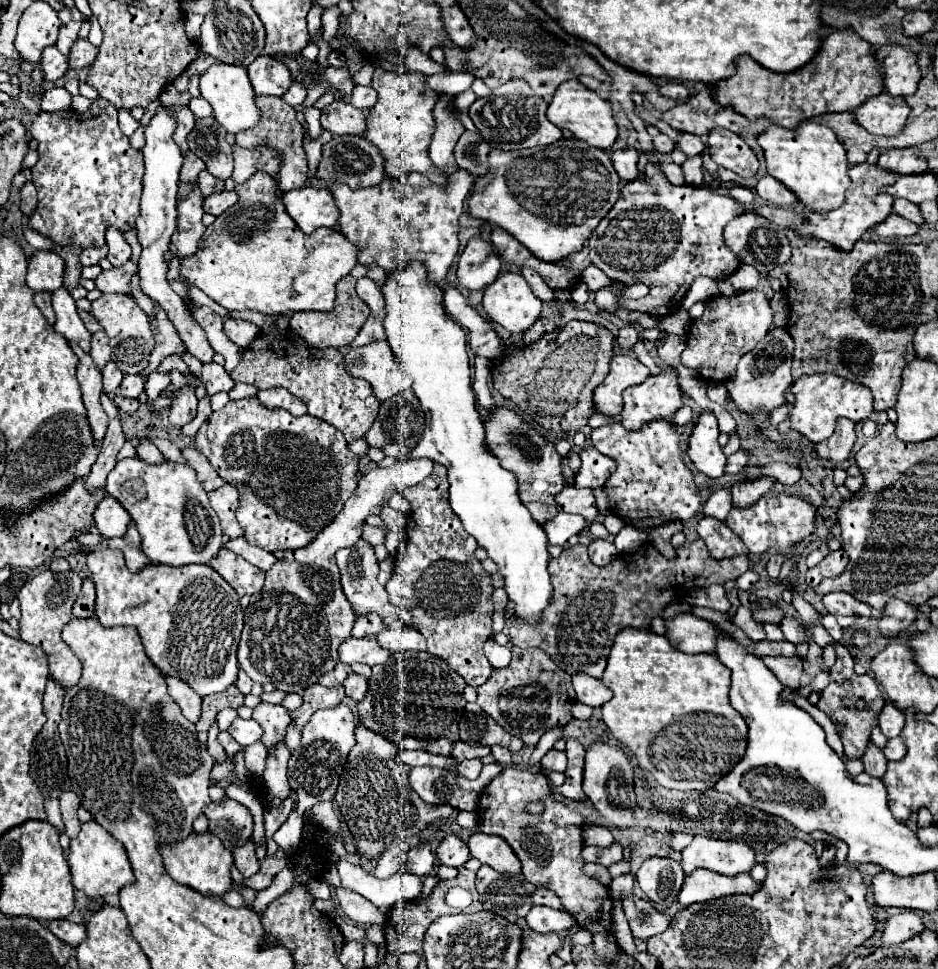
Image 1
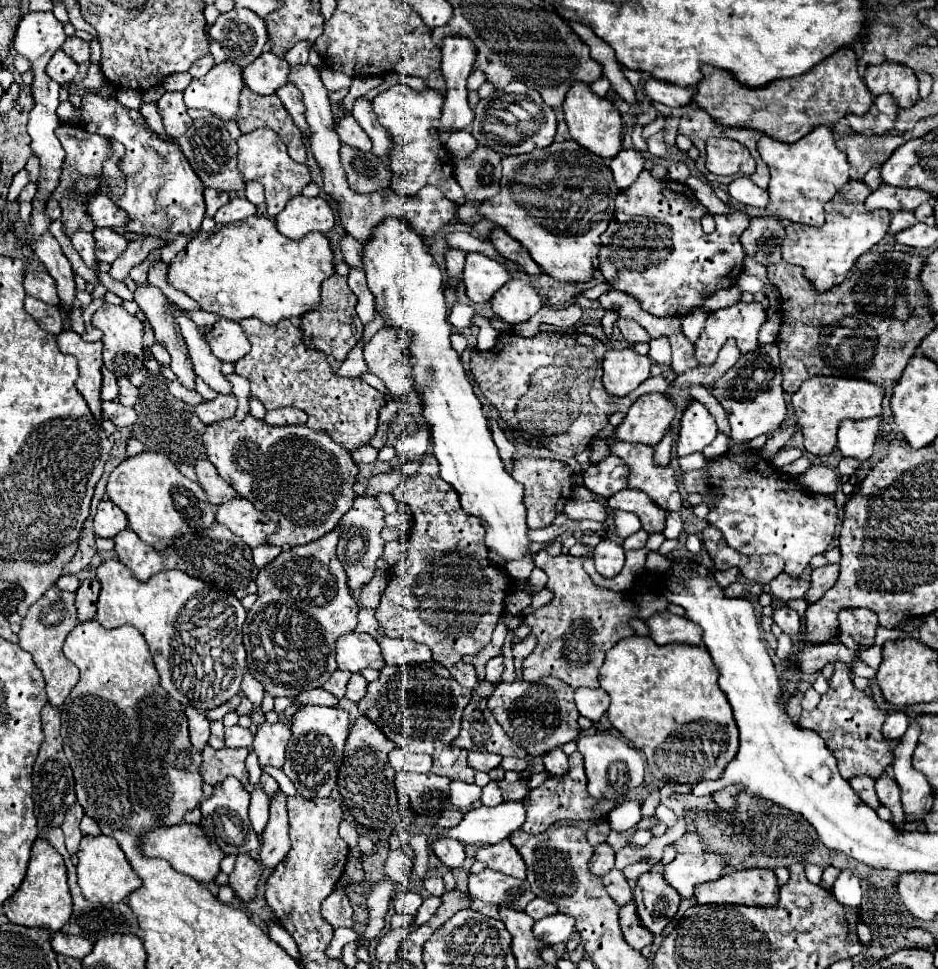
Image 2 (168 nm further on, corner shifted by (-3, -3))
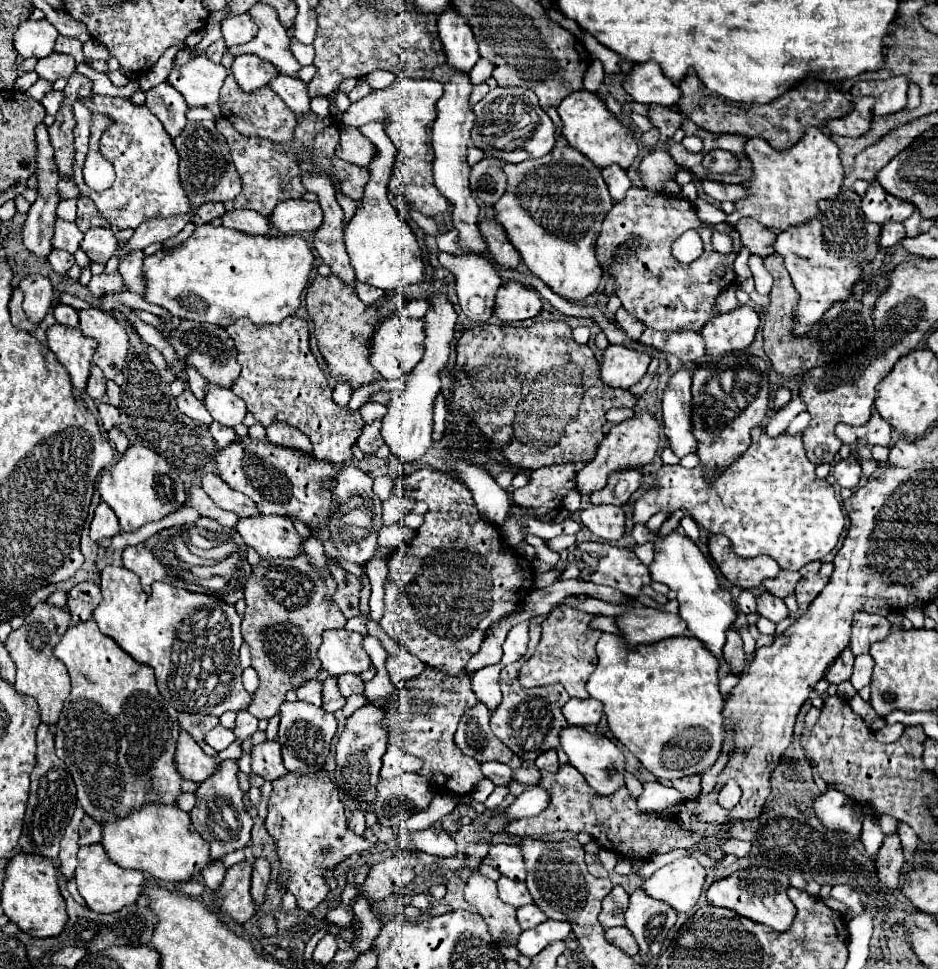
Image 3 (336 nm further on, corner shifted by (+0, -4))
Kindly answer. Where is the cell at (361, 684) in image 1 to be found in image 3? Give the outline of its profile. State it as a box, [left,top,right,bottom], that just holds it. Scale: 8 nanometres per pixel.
[338,674,364,698]

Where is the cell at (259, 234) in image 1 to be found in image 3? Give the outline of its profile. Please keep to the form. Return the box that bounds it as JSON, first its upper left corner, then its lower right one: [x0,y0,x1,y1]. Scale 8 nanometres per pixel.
[144,224,318,328]

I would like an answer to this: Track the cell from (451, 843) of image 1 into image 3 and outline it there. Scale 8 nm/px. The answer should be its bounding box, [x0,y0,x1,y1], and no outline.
[408,826,458,858]

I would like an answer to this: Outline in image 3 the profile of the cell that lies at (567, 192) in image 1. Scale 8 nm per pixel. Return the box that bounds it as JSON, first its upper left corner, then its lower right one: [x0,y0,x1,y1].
[494,146,614,300]

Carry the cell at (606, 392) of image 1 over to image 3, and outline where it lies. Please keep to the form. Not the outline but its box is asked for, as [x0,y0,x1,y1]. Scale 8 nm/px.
[600,344,650,390]

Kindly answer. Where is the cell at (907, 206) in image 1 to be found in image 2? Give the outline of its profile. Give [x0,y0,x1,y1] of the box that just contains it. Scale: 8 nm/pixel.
[889,213,917,233]

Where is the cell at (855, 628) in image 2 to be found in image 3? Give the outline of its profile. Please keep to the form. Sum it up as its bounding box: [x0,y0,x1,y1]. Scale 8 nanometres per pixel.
[850,612,890,656]

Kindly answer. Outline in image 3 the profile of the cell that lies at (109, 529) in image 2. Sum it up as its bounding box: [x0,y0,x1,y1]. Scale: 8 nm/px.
[90,502,120,542]

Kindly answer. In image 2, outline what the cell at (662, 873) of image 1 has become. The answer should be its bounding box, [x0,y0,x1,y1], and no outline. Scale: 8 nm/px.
[633,873,681,937]

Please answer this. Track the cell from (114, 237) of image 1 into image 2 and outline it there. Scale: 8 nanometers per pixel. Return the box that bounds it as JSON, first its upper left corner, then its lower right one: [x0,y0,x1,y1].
[93,227,127,263]

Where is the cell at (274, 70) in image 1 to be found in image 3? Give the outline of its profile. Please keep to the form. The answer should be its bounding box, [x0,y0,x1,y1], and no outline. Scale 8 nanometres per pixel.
[230,54,278,92]

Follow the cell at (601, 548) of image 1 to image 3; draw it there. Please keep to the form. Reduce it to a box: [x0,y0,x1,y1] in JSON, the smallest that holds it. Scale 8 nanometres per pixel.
[578,542,650,598]

